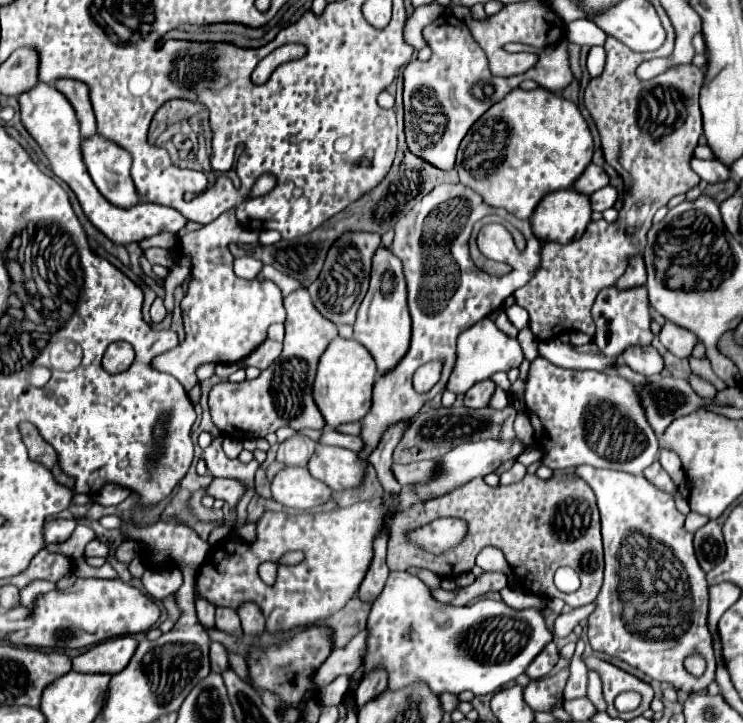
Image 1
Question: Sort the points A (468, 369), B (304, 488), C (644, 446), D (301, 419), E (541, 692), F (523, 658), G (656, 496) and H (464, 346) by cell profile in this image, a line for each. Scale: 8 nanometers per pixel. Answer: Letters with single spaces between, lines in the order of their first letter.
A H
B
C
D
E
F
G

